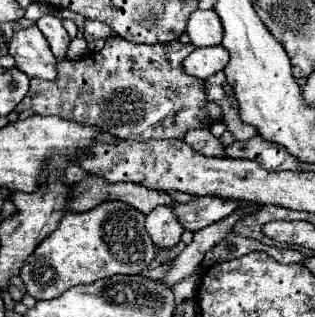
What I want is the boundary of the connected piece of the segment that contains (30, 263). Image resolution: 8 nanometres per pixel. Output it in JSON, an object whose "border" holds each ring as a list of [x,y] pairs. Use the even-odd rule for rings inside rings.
{"border":[[[102,201],[94,209],[84,213],[66,213],[60,221],[60,225],[34,249],[34,253],[28,257],[26,265],[20,269],[20,277],[26,285],[26,291],[34,299],[54,299],[62,291],[82,285],[82,283],[94,283],[98,279],[116,275],[116,273],[140,273],[150,265],[154,259],[154,243],[144,229],[144,215],[122,201]]]}

